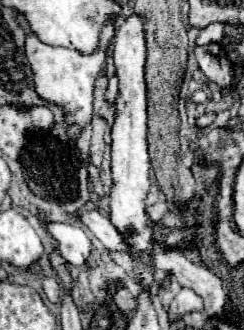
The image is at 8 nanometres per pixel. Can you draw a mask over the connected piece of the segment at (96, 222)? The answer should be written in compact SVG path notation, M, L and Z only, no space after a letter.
M89 210L79 214L79 220L97 236L97 240L107 248L107 250L119 250L119 252L129 252L129 246L125 246L125 238L117 232L117 228L111 224L109 218L101 216L97 210Z

